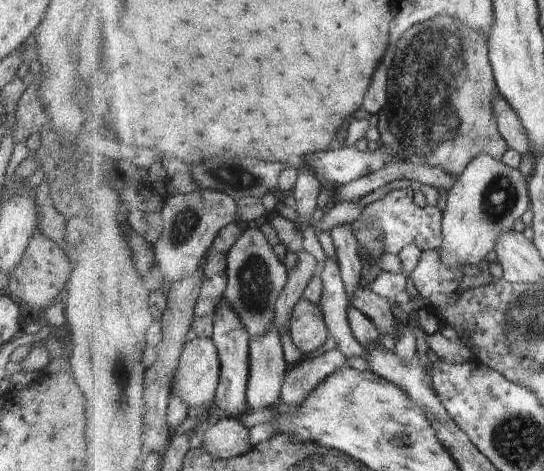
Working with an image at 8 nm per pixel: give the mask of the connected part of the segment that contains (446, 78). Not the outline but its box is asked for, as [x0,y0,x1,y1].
[379,16,510,178]

